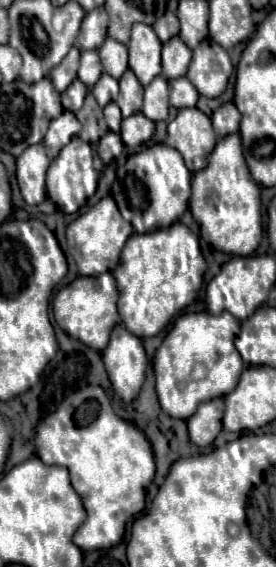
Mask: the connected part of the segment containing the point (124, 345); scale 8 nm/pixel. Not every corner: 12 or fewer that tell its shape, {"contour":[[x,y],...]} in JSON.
{"contour":[[114,326],[102,352],[114,392],[130,402],[146,372],[142,340]]}

